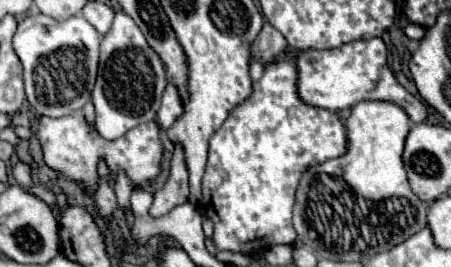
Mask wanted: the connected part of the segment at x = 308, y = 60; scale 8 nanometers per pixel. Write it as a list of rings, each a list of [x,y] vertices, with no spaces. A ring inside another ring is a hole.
[[[379,37],[353,41],[327,51],[307,49],[297,53],[293,61],[297,69],[297,93],[307,105],[341,111],[359,101],[389,101],[403,107],[413,123],[421,123],[427,117],[425,105],[398,83],[387,66],[387,47]]]

